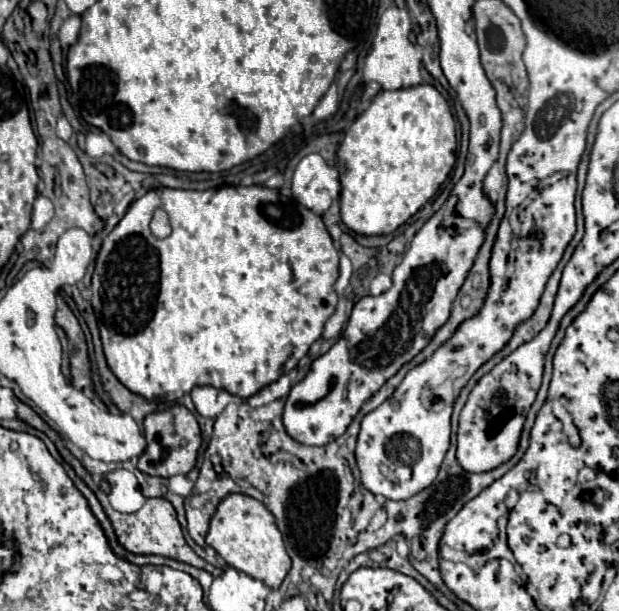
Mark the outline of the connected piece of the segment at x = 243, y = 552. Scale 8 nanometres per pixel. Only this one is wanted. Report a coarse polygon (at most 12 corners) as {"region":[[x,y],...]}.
{"region":[[226,495],[206,543],[272,589],[290,571],[272,513]]}

